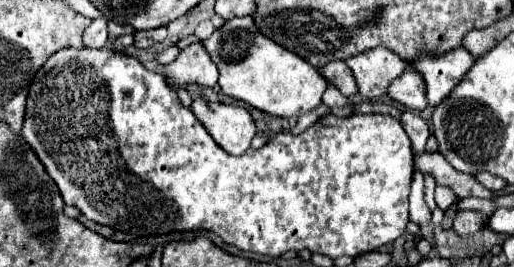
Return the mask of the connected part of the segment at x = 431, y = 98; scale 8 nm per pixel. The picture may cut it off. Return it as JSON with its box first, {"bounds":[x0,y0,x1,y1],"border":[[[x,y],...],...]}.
{"bounds":[409,47,475,105],"border":[[[455,47],[455,51],[447,51],[443,55],[421,57],[419,61],[413,59],[409,67],[423,75],[427,87],[427,103],[439,105],[459,83],[459,79],[465,77],[473,61],[475,57],[467,49]]]}

